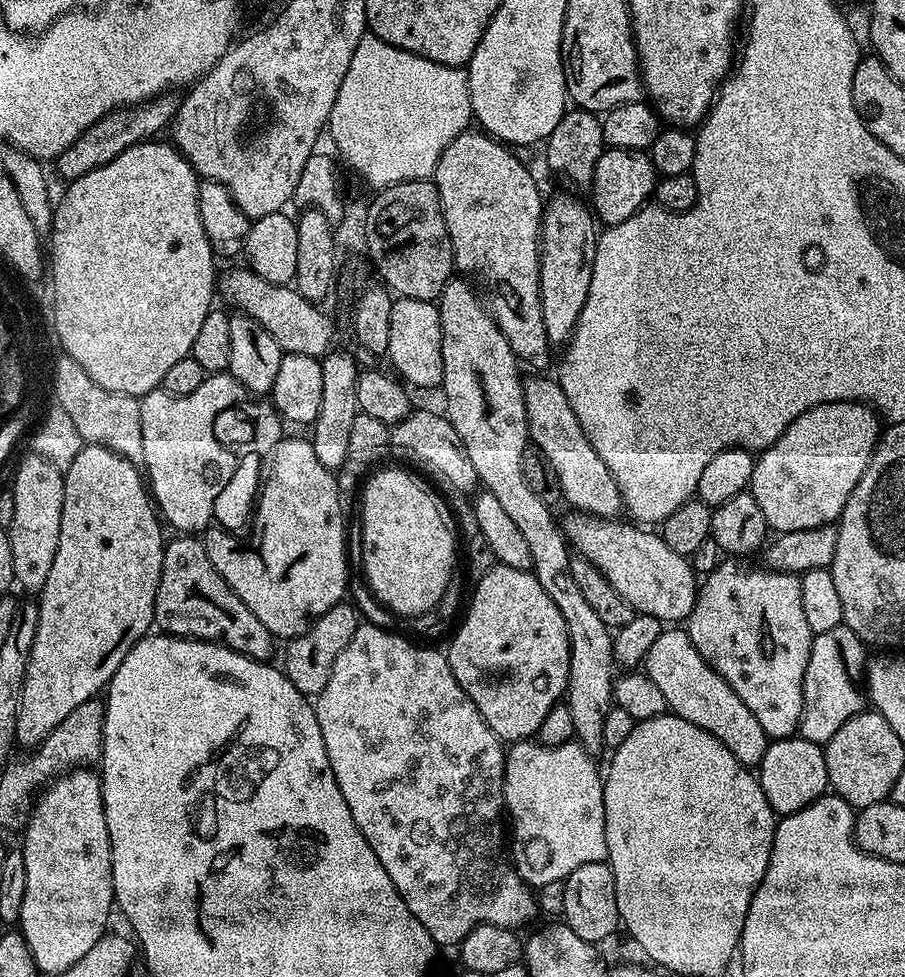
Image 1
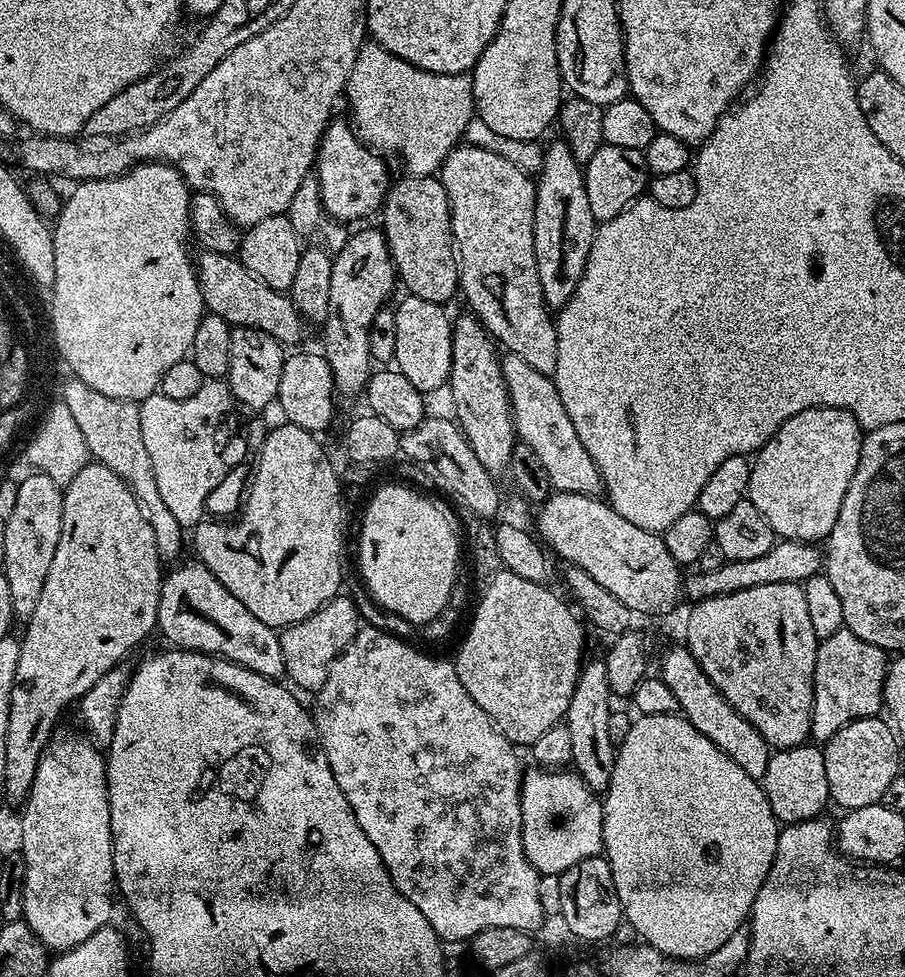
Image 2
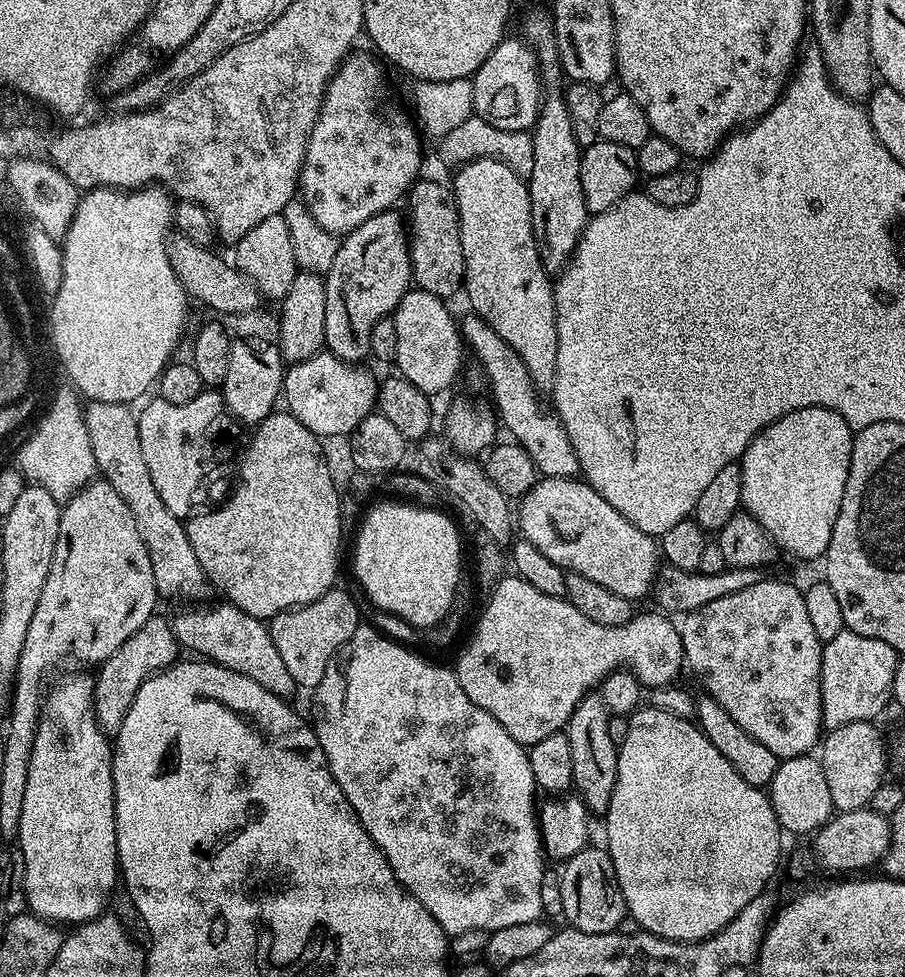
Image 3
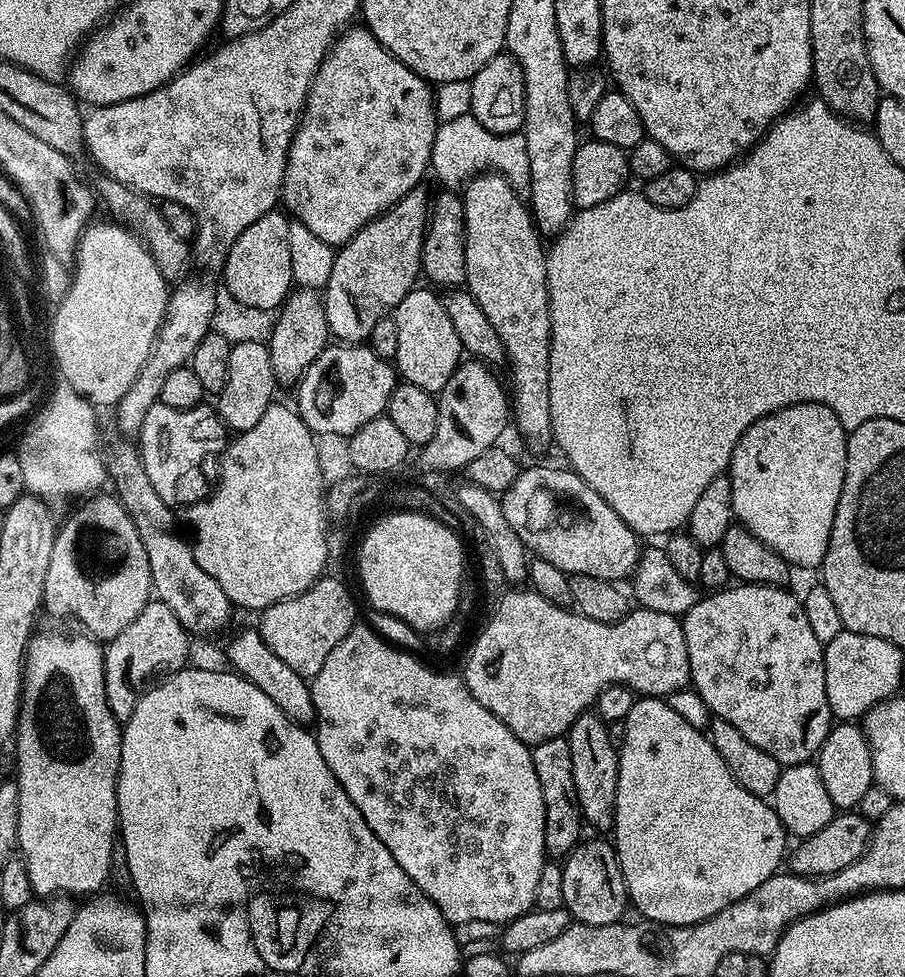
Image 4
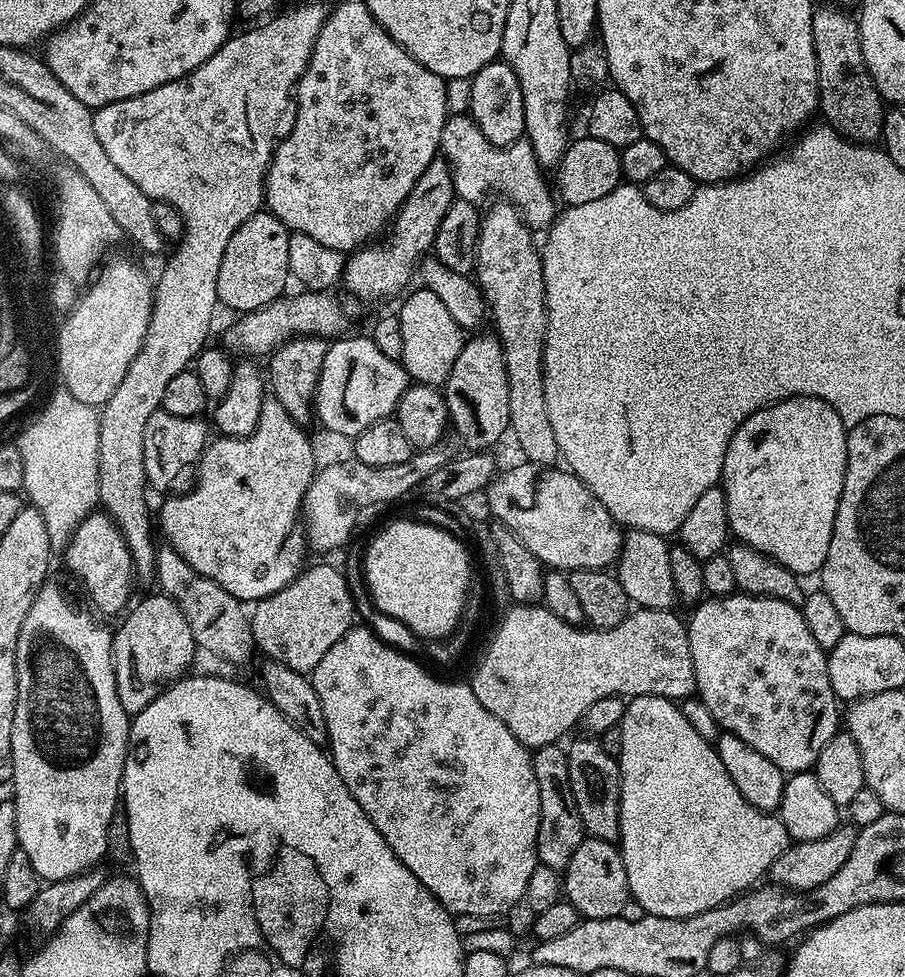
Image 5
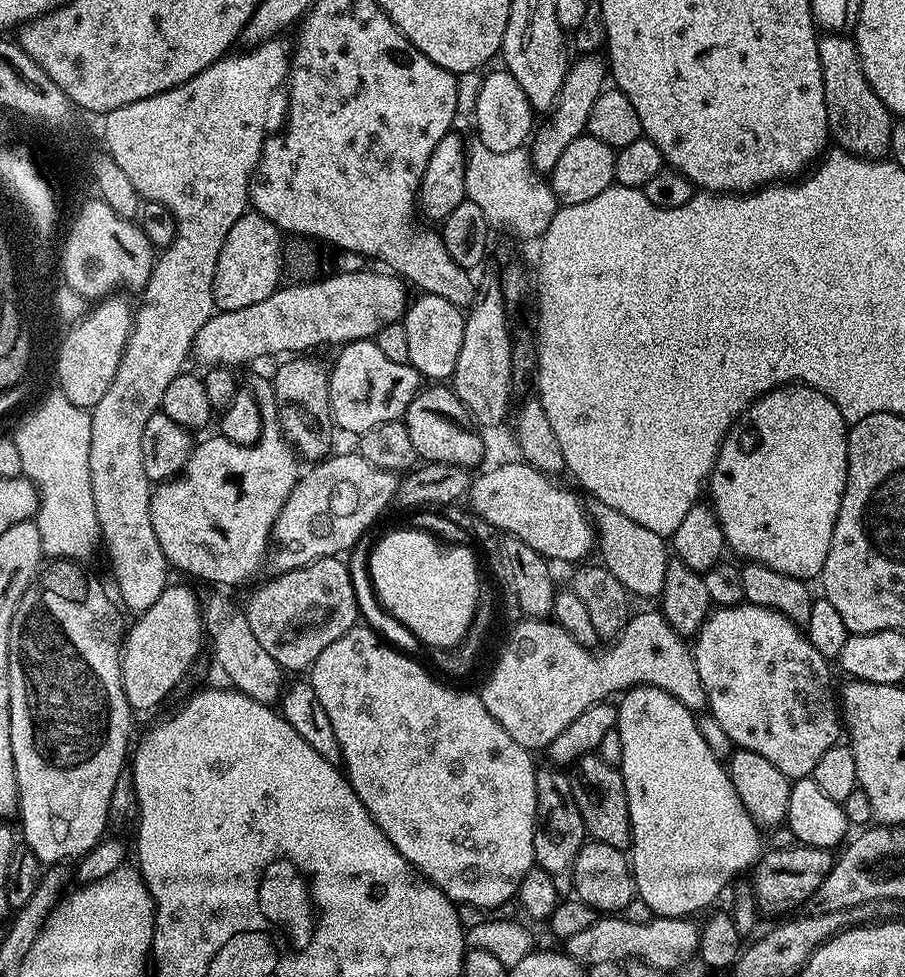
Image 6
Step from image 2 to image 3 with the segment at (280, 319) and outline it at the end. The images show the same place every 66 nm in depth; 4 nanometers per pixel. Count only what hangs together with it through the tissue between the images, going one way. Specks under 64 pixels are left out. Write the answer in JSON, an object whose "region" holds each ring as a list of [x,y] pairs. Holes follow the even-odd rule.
{"region":[[[179,234],[168,241],[168,257],[170,266],[174,266],[174,274],[178,274],[178,282],[182,282],[185,292],[193,301],[205,304],[212,312],[221,312],[224,316],[240,316],[243,312],[252,312],[262,303],[262,297],[256,291],[256,285],[236,267],[235,263],[223,260],[212,253],[211,247],[196,244],[190,238]]]}

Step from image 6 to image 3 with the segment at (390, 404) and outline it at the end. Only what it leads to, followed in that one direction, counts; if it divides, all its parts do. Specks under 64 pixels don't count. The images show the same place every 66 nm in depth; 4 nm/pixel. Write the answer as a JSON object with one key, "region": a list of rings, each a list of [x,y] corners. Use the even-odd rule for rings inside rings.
{"region":[[[322,350],[320,353],[318,353],[317,356],[312,356],[308,360],[301,360],[299,362],[293,363],[291,367],[289,367],[287,371],[285,371],[284,374],[284,390],[282,393],[282,400],[283,403],[288,403],[285,404],[287,411],[291,412],[294,418],[298,418],[298,422],[302,422],[302,426],[306,426],[306,430],[310,430],[314,435],[316,435],[317,438],[321,438],[330,434],[348,436],[352,433],[353,430],[356,429],[356,427],[358,426],[358,422],[362,422],[362,418],[373,415],[374,409],[377,407],[378,404],[377,377],[372,377],[366,369],[360,367],[364,366],[357,366],[355,363],[343,360],[342,358],[338,358],[333,352],[329,352],[327,350]]]}

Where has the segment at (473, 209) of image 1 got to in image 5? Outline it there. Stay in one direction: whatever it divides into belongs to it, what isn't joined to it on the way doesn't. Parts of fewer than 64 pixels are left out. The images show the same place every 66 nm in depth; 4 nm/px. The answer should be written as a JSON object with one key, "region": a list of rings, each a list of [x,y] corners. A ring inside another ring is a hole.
{"region":[[[509,202],[492,204],[480,217],[480,237],[476,247],[474,279],[484,293],[490,320],[496,323],[494,335],[504,351],[506,374],[509,378],[509,429],[518,447],[524,451],[523,459],[530,464],[552,466],[561,459],[558,438],[550,426],[550,414],[546,414],[546,390],[544,389],[544,343],[548,329],[548,311],[544,297],[541,249],[532,241],[534,232],[525,224],[515,205]]]}

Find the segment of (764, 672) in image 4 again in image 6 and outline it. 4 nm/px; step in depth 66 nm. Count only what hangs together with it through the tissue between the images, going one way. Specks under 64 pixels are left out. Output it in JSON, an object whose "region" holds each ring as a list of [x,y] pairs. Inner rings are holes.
{"region":[[[747,602],[735,604],[733,608],[716,608],[708,613],[704,625],[694,637],[694,655],[698,666],[698,678],[702,678],[702,686],[706,690],[707,711],[716,719],[718,726],[726,730],[726,738],[730,738],[737,749],[745,748],[754,754],[762,754],[762,758],[778,766],[778,770],[782,770],[782,774],[788,777],[789,781],[795,782],[811,777],[814,766],[818,766],[818,758],[822,758],[822,754],[826,754],[826,750],[830,750],[841,739],[842,719],[838,711],[837,693],[832,693],[832,672],[828,669],[831,668],[830,662],[822,654],[818,654],[814,646],[810,646],[801,625],[795,624],[778,610],[770,610],[766,606],[754,606]]]}

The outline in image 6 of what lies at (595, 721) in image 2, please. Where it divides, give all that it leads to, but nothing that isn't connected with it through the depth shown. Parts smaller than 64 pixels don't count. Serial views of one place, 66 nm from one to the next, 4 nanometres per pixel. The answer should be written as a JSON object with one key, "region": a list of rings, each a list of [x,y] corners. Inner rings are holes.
{"region":[[[585,754],[578,757],[570,768],[574,802],[578,802],[578,814],[582,814],[585,833],[606,846],[627,849],[632,842],[630,830],[630,810],[626,798],[624,775],[619,767],[607,765],[597,754]]]}

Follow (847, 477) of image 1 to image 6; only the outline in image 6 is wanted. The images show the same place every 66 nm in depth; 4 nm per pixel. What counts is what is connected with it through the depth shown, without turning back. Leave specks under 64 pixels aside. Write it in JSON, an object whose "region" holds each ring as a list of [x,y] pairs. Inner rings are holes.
{"region":[[[789,382],[783,388],[775,388],[748,405],[743,419],[733,424],[731,430],[724,435],[724,440],[720,443],[720,453],[716,456],[716,464],[712,467],[712,475],[706,481],[707,491],[712,491],[710,507],[722,526],[724,543],[731,551],[733,548],[741,556],[741,561],[765,564],[770,566],[770,570],[778,570],[778,574],[790,574],[805,582],[815,581],[819,577],[822,566],[826,566],[826,554],[830,554],[830,538],[834,534],[834,522],[838,518],[842,494],[846,490],[848,430],[849,425],[844,423],[842,414],[833,400],[826,398],[826,394],[822,394],[817,388],[809,388],[808,385],[799,382]]]}

